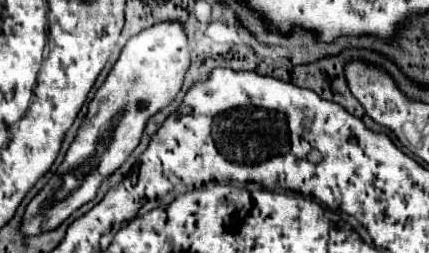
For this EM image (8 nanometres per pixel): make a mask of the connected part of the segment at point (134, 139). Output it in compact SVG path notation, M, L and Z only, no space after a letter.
M160 22L128 40L118 62L110 70L106 82L88 104L88 112L70 144L62 164L44 184L44 188L28 202L20 234L36 236L58 228L74 210L90 202L102 180L124 164L130 152L138 146L146 120L164 108L182 86L182 78L190 68L188 38L180 22Z

